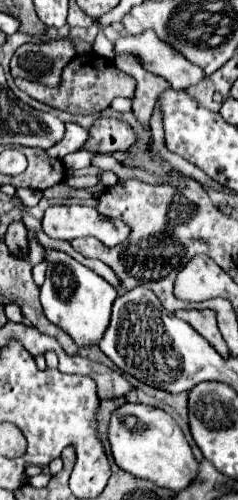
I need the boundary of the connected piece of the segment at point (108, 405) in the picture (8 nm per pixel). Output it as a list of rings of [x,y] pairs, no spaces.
[[[119,398],[119,400],[103,400],[101,402],[101,424],[103,424],[103,446],[105,446],[105,450],[107,450],[107,454],[109,454],[109,440],[107,440],[107,428],[109,428],[109,418],[111,418],[111,414],[113,414],[113,410],[115,408],[119,408],[119,406],[123,406],[125,404],[125,398]]]

